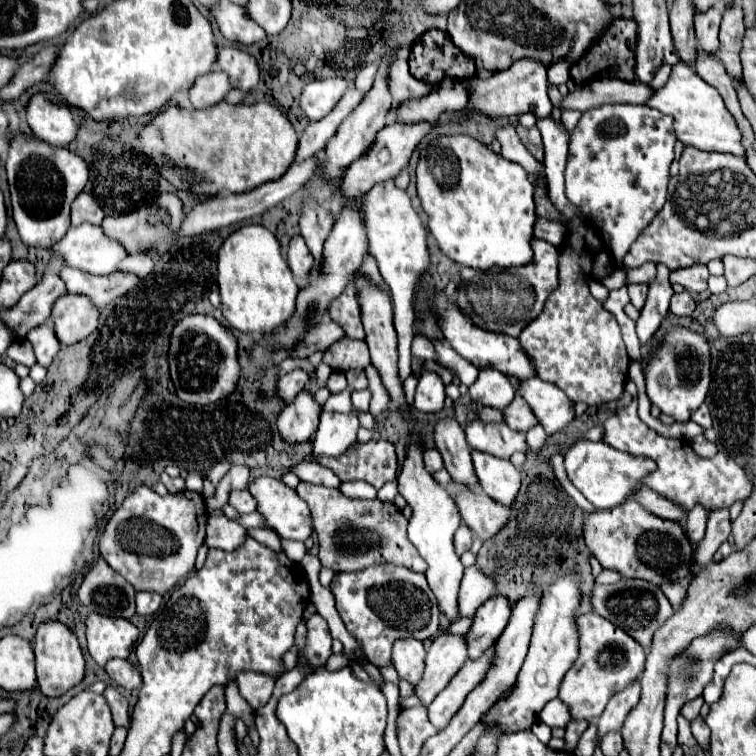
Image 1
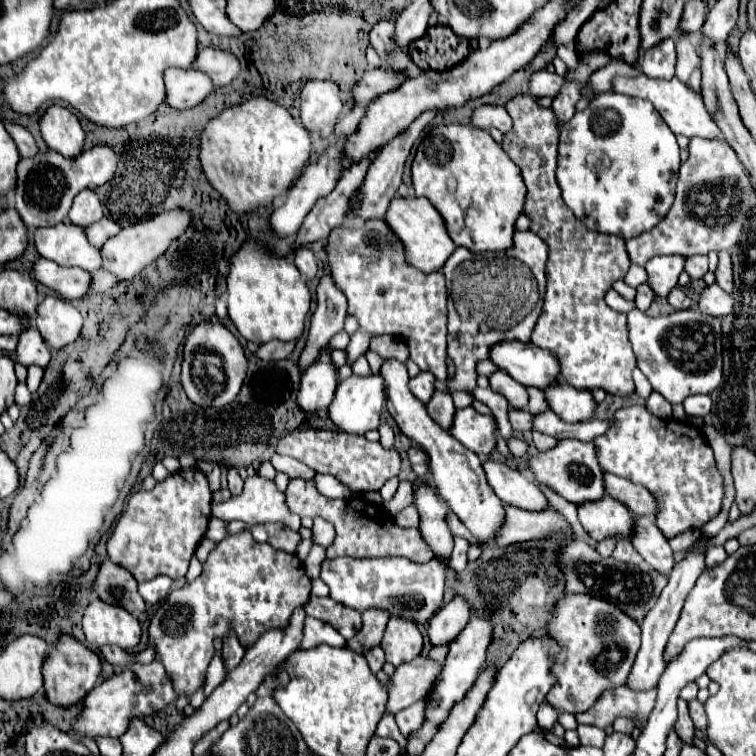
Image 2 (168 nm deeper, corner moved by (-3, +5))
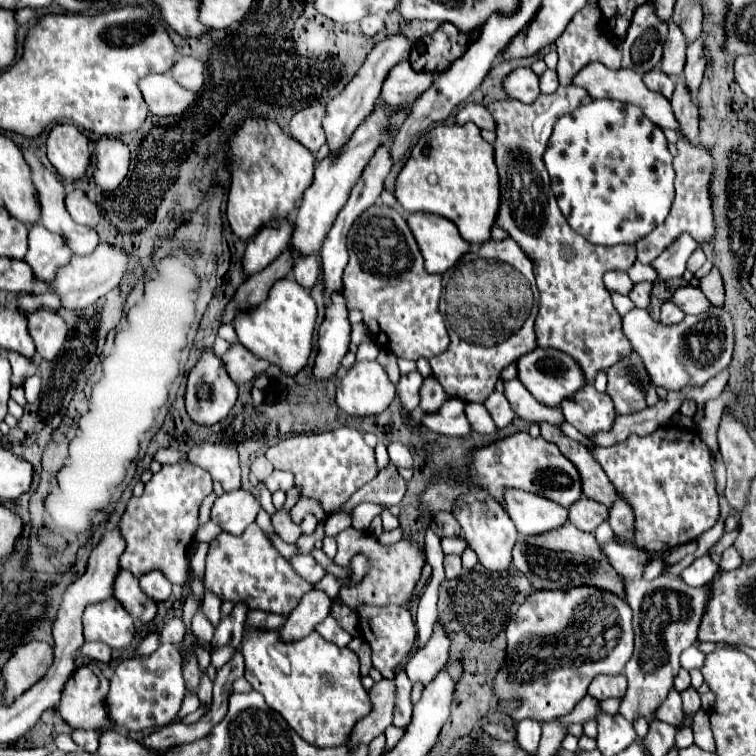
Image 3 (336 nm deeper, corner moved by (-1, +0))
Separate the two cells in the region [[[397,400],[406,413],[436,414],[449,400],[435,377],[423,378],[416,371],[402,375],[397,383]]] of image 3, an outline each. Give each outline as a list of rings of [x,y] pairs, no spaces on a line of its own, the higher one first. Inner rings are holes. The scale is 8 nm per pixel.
[[[416,371],[402,375],[397,383],[397,400],[399,400],[406,413],[416,413],[420,402],[420,388],[424,378]]]
[[[435,377],[424,378],[422,388],[420,388],[418,413],[434,415],[448,400],[448,393],[444,391]]]

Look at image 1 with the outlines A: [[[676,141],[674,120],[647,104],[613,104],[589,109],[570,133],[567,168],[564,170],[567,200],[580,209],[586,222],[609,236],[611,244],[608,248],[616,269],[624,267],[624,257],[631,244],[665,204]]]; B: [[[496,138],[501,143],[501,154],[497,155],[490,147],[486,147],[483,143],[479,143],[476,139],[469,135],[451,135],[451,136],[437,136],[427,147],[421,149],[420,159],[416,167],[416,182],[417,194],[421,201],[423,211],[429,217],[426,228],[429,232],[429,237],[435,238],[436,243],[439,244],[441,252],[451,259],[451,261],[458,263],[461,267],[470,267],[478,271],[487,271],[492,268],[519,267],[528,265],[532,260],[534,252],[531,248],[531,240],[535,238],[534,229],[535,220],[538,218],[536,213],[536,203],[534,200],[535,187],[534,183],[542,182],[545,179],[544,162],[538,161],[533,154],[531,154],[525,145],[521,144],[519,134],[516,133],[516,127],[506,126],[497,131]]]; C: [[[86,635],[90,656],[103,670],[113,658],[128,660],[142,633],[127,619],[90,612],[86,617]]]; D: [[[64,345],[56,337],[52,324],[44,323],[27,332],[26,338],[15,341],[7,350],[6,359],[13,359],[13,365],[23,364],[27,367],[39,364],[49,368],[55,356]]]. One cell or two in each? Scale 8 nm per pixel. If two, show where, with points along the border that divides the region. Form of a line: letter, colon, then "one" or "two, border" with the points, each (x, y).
A: one
B: two, border (500, 155), (516, 162), (534, 182)
C: one
D: two, border (27, 338), (34, 351), (37, 363)

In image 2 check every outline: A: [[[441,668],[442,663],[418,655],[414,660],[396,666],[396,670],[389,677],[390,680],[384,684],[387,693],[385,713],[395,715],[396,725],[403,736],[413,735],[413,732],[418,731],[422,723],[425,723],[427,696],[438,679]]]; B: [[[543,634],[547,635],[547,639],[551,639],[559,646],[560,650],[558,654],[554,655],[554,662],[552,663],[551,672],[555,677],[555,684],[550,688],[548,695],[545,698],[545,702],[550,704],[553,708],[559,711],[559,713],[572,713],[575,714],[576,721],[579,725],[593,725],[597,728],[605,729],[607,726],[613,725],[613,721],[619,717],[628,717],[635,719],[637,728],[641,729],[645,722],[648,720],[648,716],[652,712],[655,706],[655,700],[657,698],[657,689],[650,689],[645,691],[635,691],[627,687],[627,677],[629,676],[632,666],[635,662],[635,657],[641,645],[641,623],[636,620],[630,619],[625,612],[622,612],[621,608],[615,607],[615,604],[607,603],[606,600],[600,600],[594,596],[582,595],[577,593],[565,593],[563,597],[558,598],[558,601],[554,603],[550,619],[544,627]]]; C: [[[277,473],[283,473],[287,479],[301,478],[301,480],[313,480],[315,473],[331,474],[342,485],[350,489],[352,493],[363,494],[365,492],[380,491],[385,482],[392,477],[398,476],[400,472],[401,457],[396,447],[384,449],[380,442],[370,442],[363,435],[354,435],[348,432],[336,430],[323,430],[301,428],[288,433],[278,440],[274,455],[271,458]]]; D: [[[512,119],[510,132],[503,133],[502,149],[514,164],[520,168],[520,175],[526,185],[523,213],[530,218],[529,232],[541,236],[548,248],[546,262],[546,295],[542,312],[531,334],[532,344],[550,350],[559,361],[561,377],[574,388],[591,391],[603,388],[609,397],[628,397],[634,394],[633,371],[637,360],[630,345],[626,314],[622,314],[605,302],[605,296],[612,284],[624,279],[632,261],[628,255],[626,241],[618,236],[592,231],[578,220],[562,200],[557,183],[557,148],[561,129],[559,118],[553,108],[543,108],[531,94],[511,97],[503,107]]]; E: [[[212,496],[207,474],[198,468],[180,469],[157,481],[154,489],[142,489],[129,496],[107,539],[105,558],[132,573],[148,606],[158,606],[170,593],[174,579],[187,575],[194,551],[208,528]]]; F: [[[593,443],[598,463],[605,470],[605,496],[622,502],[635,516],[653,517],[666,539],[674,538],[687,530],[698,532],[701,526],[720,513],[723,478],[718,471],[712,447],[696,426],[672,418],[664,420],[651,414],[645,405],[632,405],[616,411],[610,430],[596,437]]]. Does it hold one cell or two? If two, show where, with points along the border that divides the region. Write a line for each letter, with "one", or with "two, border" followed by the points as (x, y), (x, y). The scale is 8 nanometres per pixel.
A: two, border (426, 699), (417, 699), (394, 714)
B: two, border (624, 683), (605, 690), (589, 708), (575, 715)
C: two, border (275, 453), (289, 455), (298, 459), (315, 472)
D: one
E: two, border (173, 579), (168, 575), (158, 574), (151, 579), (139, 583)
F: two, border (605, 471), (625, 477), (641, 485), (653, 498), (655, 505), (654, 517)

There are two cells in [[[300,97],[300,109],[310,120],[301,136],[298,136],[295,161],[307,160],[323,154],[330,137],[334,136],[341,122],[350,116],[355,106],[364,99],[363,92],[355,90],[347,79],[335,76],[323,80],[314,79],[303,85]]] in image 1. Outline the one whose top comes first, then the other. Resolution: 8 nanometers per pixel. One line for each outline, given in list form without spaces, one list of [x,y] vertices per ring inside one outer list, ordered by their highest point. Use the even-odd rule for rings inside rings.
[[[342,76],[323,80],[314,79],[303,85],[300,97],[300,109],[310,121],[318,121],[326,117],[341,100],[341,97],[351,88],[351,84]]]
[[[351,86],[326,117],[310,121],[301,136],[298,136],[295,161],[323,154],[330,137],[334,136],[341,122],[350,116],[355,106],[363,99],[363,92]]]

